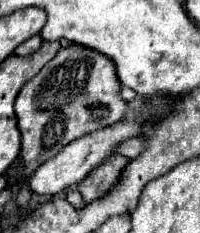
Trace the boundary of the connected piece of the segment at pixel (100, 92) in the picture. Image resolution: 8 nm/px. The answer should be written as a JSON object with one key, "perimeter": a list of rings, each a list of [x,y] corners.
{"perimeter":[[[70,44],[60,48],[52,62],[48,62],[38,76],[34,76],[16,98],[16,116],[18,130],[22,134],[22,160],[24,170],[21,173],[17,203],[24,214],[29,210],[31,192],[26,185],[30,172],[34,172],[48,158],[56,156],[72,140],[90,134],[98,128],[106,128],[126,116],[126,100],[120,96],[122,84],[116,76],[116,68],[108,56],[94,52],[92,48],[82,48]]]}

